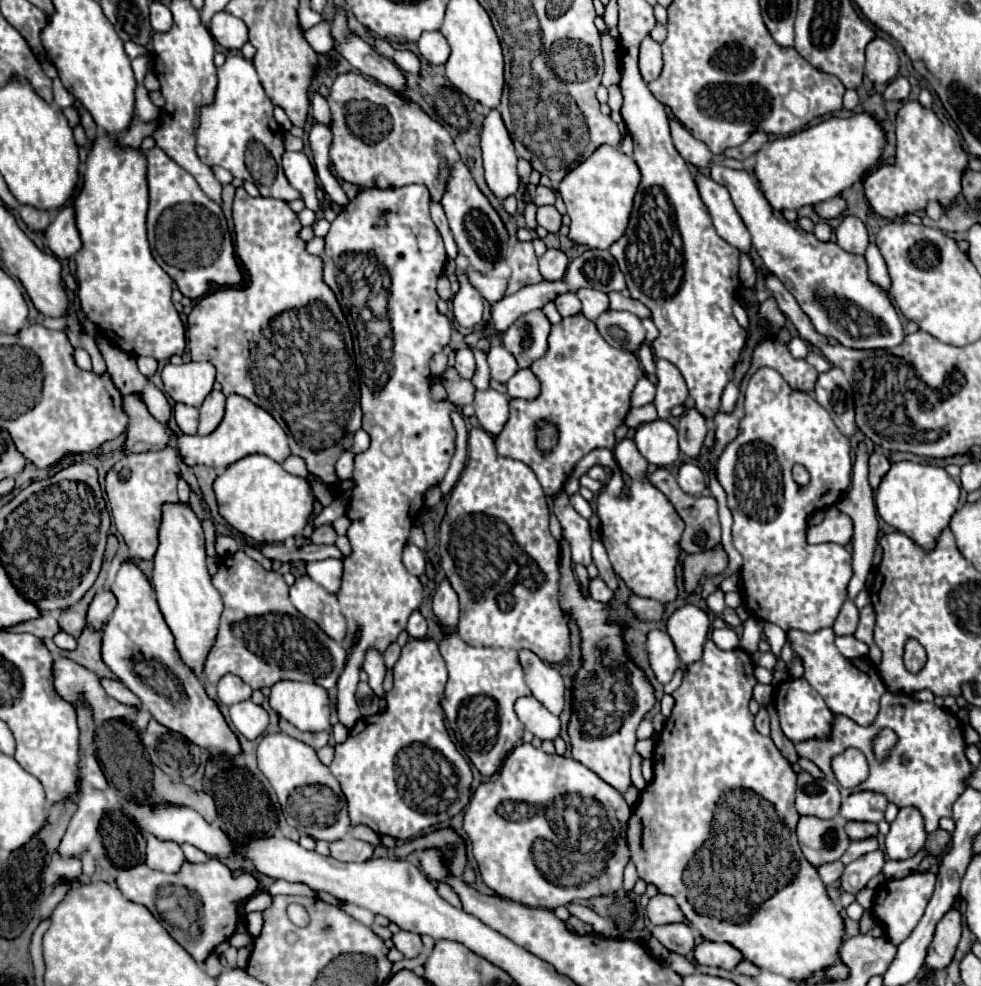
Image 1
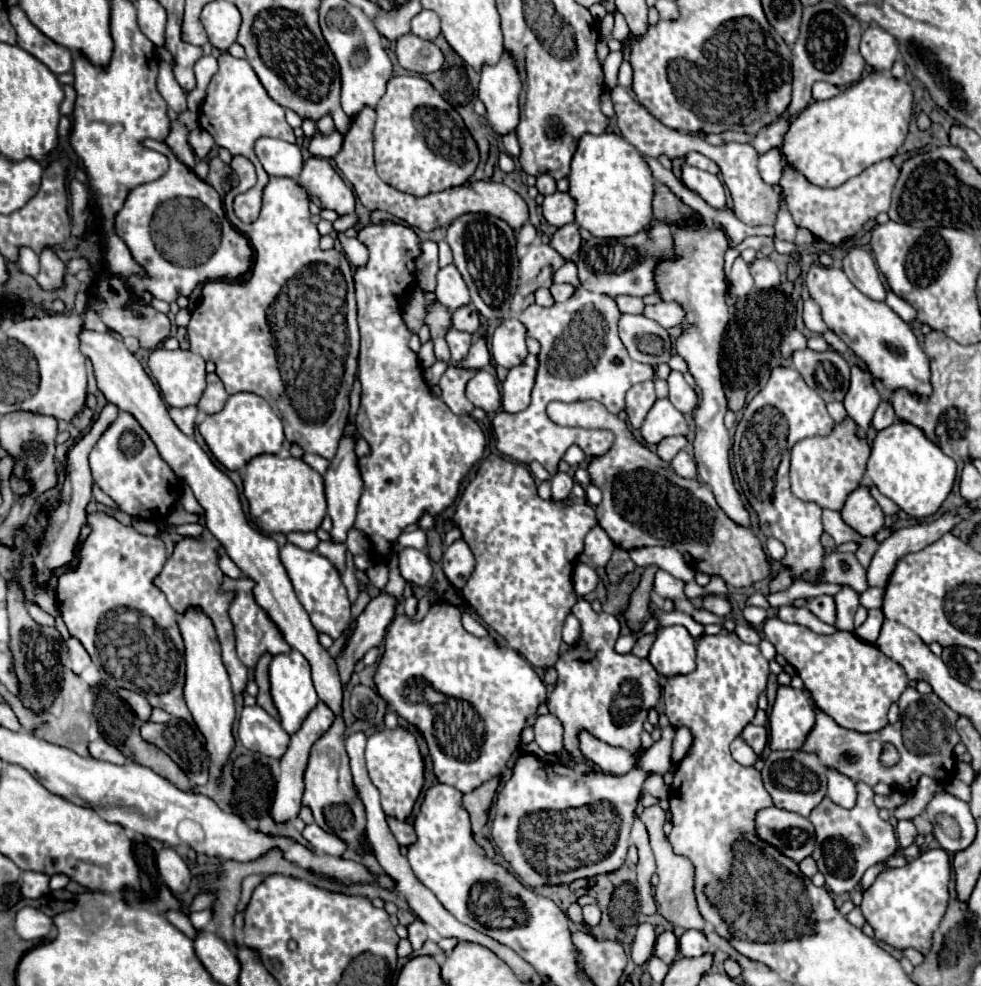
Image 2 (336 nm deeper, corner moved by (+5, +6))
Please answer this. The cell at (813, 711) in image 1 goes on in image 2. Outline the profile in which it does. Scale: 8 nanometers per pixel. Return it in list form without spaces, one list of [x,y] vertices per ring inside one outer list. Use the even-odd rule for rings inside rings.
[[[778,687],[768,723],[770,749],[800,749],[816,723],[816,713],[804,691]]]

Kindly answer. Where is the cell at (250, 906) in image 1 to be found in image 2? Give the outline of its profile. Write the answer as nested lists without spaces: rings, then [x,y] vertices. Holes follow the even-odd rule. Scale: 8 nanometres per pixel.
[[[206,909],[206,911],[198,911],[198,913],[190,913],[190,921],[196,929],[204,929],[208,923],[210,923],[210,917],[212,917],[212,911]]]

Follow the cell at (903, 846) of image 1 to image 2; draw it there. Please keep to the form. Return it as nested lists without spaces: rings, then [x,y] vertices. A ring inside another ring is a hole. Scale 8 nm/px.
[[[898,821],[898,827],[896,827],[896,837],[898,837],[898,843],[900,847],[910,847],[916,839],[916,827],[912,825],[912,821]]]

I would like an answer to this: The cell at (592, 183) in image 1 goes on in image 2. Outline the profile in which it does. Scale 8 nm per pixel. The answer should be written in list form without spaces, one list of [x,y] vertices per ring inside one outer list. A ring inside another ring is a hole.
[[[582,135],[572,157],[568,181],[568,193],[576,199],[576,223],[588,229],[594,237],[636,235],[652,221],[656,181],[642,153],[620,135]]]

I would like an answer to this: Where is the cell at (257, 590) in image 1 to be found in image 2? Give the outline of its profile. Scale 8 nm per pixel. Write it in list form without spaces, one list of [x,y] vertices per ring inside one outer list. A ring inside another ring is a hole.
[[[224,577],[224,585],[222,589],[234,589],[236,591],[236,599],[234,603],[230,605],[230,619],[234,623],[234,631],[236,631],[236,651],[238,651],[238,657],[240,661],[248,667],[248,669],[254,669],[256,661],[260,659],[262,653],[272,653],[272,655],[278,655],[278,653],[290,653],[290,645],[284,641],[280,629],[276,629],[274,621],[256,605],[254,601],[254,595],[252,595],[252,589],[254,589],[254,581],[252,579],[246,579],[246,577],[240,577],[240,579],[230,579],[230,577]]]

